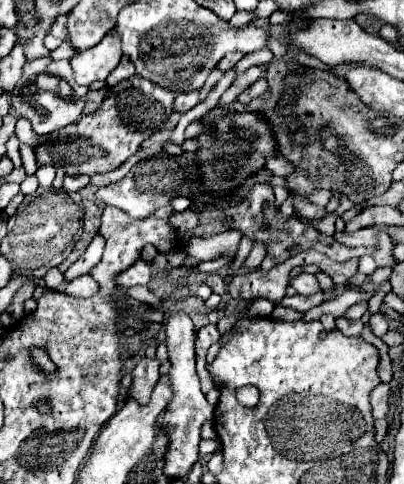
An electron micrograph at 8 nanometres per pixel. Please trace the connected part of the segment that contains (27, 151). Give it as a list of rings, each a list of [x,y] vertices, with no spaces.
[[[21,143],[19,146],[21,160],[23,168],[27,174],[27,176],[31,176],[35,174],[38,169],[38,166],[35,162],[35,157],[33,153],[33,148],[27,144]]]

